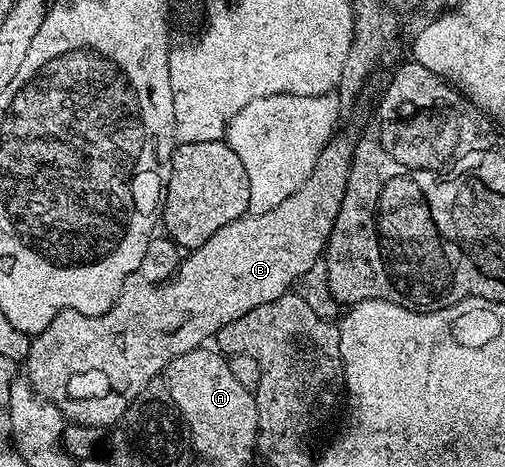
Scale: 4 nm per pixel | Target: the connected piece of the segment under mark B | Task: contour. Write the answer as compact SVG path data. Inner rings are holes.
M341 134L333 135L328 141L326 147L321 150L320 157L316 160L316 164L312 167L310 178L306 178L306 182L294 194L290 194L290 198L286 198L286 202L282 202L282 206L278 206L269 212L253 212L239 216L234 222L230 222L226 226L222 226L222 230L210 234L210 238L206 238L206 242L202 242L202 246L191 249L181 259L179 269L175 275L169 277L160 283L152 283L141 274L126 278L126 282L122 286L122 290L118 294L116 304L110 310L106 310L97 316L87 316L78 310L70 310L64 308L54 318L54 322L50 322L50 326L46 326L46 330L37 332L31 337L32 345L28 351L26 367L26 379L30 387L38 393L42 398L46 398L54 406L58 406L58 410L64 416L65 421L74 424L84 424L87 428L107 429L107 424L116 424L125 419L128 415L128 407L130 402L134 402L134 398L138 398L138 394L148 384L153 383L157 379L156 376L165 371L169 362L174 358L178 358L182 354L190 354L190 350L205 347L215 337L222 326L226 326L230 322L234 322L238 318L242 318L242 314L250 314L250 310L254 310L258 306L266 306L266 302L274 302L274 298L284 295L297 282L300 282L308 270L316 264L321 263L324 246L327 244L334 222L338 218L338 210L342 210L342 198L346 194L346 182L350 174L350 166L352 165L352 149L353 141L347 140Z

